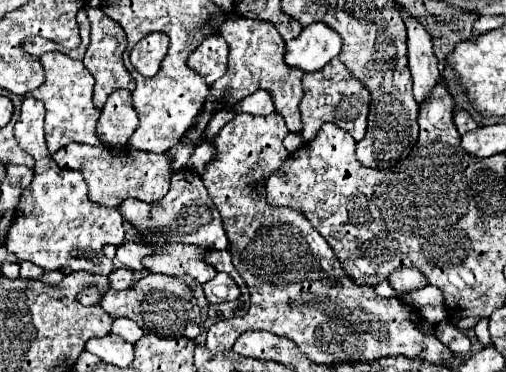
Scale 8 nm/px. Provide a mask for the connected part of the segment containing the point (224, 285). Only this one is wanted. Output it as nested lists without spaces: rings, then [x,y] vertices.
[[[217,274],[213,280],[203,284],[203,292],[209,300],[209,304],[219,304],[219,302],[231,302],[241,296],[241,290],[237,284],[227,276],[227,274]]]

